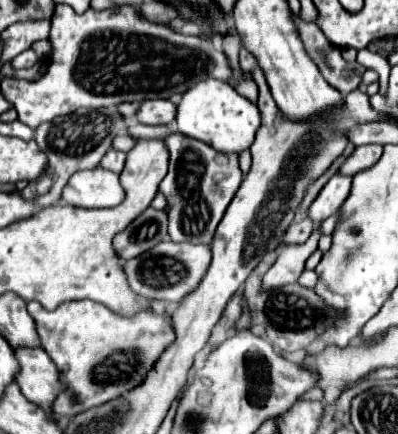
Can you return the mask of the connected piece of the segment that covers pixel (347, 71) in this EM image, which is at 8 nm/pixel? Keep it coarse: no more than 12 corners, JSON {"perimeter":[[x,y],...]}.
{"perimeter":[[294,24],[326,82],[342,94],[356,90],[366,68],[346,62],[316,24]]}

